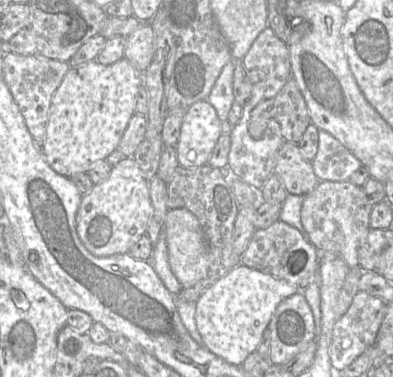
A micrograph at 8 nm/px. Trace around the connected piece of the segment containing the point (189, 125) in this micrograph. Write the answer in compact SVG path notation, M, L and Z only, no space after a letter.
M199 100L186 109L176 145L179 165L194 168L208 164L220 137L222 121L207 100Z

